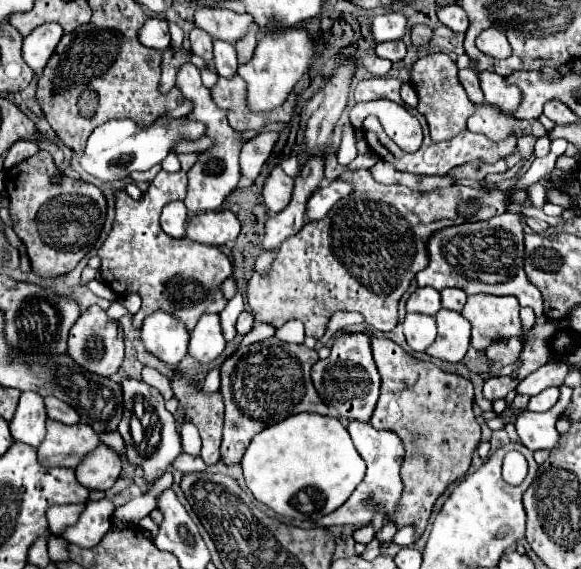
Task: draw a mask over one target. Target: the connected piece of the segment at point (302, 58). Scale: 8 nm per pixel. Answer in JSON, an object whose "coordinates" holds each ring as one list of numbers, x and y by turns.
{"coordinates":[[292,27,286,31,276,31,276,33,266,35,258,43,254,57,246,65,238,67,238,75,248,85,248,93,246,93,248,109,252,109,252,113,266,113,266,111,280,107,286,101,292,87,296,85,296,81,308,71,312,57,316,57,316,55,318,55,318,51,316,51,310,35,302,27,298,27,298,29]]}

